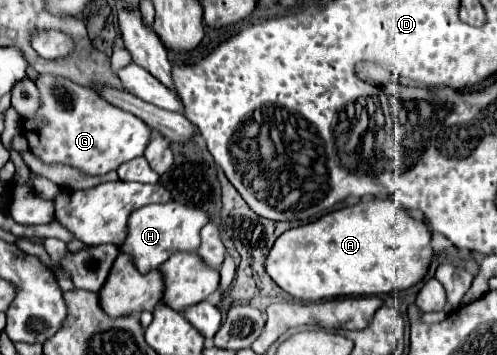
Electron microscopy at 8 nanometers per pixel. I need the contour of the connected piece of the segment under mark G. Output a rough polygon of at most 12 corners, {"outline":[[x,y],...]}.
{"outline":[[42,74],[22,130],[42,162],[102,176],[152,130],[68,78]]}

